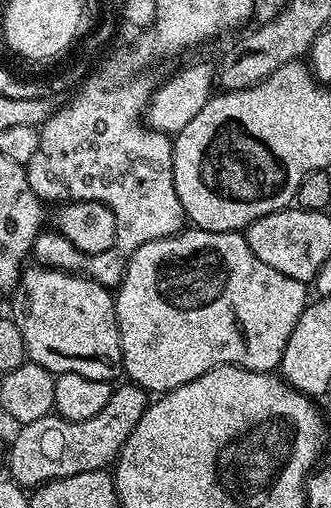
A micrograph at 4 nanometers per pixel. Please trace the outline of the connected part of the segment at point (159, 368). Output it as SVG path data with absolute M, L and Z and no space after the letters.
M190 226L174 236L165 236L148 242L137 248L127 259L122 280L117 286L114 298L125 375L139 388L146 389L147 393L161 394L170 392L172 389L180 387L181 384L192 382L196 378L200 378L200 374L225 364L231 364L237 368L247 368L253 372L274 372L281 365L282 355L288 346L288 338L292 334L296 322L300 322L300 314L307 306L306 288L307 285L303 281L288 278L288 274L280 274L280 270L272 270L272 266L268 266L268 262L260 262L260 258L256 258L256 254L252 254L245 235L241 231L209 232L203 228Z

